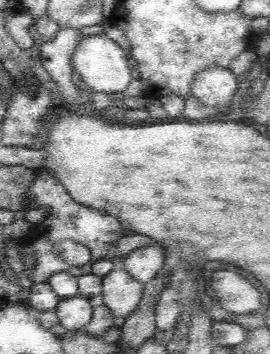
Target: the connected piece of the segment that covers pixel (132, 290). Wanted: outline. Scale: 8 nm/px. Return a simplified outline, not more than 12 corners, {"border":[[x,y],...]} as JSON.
{"border":[[126,270],[102,277],[103,305],[127,319],[139,306],[144,284]]}

